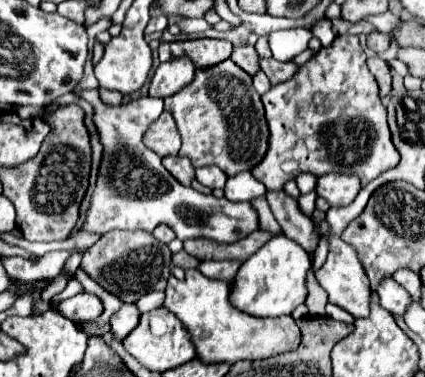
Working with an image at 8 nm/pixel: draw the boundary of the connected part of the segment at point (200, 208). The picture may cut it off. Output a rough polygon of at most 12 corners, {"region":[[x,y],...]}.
{"region":[[163,100],[93,106],[103,158],[81,232],[169,226],[233,244],[249,202],[177,182],[143,134]]}

